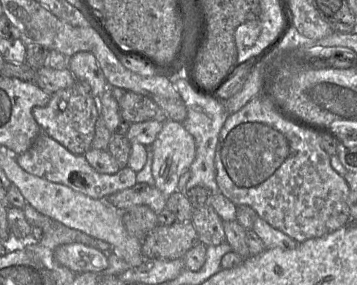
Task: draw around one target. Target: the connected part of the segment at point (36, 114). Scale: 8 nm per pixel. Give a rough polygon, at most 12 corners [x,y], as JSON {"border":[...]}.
{"border":[[86,83],[32,114],[74,155],[92,149],[100,106]]}

